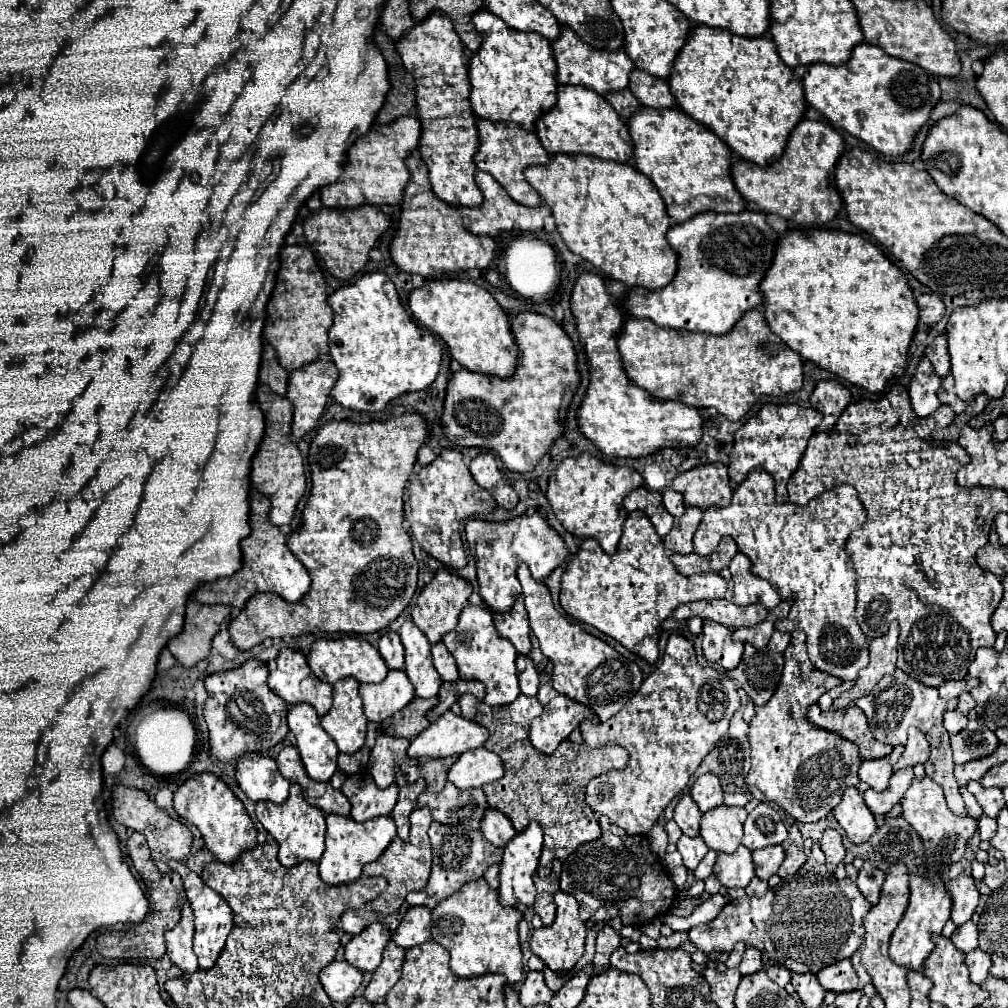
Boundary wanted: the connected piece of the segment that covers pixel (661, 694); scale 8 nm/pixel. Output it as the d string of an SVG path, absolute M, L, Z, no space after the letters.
M671 634L661 664L649 678L643 680L639 692L621 710L603 724L595 726L591 720L585 720L579 726L583 742L587 746L599 748L613 742L629 752L629 764L623 772L601 774L587 784L589 808L607 816L613 824L619 824L619 828L629 834L647 834L659 820L665 806L687 786L689 778L695 774L713 744L717 744L717 740L727 732L729 720L737 708L739 694L735 690L735 684L729 678L721 676L717 670L699 666L695 660L693 642L689 642L681 634Z

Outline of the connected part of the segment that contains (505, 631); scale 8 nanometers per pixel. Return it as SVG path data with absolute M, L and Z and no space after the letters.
M519 596L515 600L515 606L511 612L497 612L493 614L493 622L501 638L509 640L517 652L527 654L531 652L531 640L529 640L529 622L527 622L527 610L523 606L523 598Z

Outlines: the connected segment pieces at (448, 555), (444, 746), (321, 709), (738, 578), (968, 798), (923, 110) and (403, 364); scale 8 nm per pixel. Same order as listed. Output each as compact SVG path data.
M451 448L443 450L431 464L423 466L421 472L417 474L417 484L413 486L417 486L409 488L409 504L411 504L409 524L413 536L429 556L437 558L447 568L453 570L463 568L467 564L467 556L463 552L459 524L465 518L493 512L497 506L493 496L473 480L463 460L463 454Z
M453 714L439 716L427 730L411 740L409 758L447 758L481 748L489 738L487 728Z
M283 648L277 656L277 668L269 674L271 690L289 704L311 704L319 716L325 716L333 702L333 688L321 682L307 668L303 652Z
M737 552L735 558L729 564L729 570L733 574L733 602L737 606L749 606L749 604L763 604L767 610L773 610L781 598L773 590L773 586L749 572L751 562L745 554Z
M966 786L960 787L959 790L969 815L973 818L979 819L983 814L981 806L975 800L974 796L968 791Z
M867 42L853 48L851 60L841 66L811 64L803 78L807 102L851 136L885 156L903 156L913 148L919 130L941 100L939 80L923 68L885 54Z
M371 272L361 276L357 282L339 288L327 298L333 308L333 326L329 330L331 358L339 370L339 380L331 390L331 396L345 408L359 412L381 412L385 406L407 392L419 392L431 386L439 374L441 364L441 342L427 328L411 320L407 310L401 306L395 284L385 272Z

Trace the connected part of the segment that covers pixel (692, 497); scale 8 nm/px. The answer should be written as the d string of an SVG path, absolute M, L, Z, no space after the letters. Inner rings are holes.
M705 464L691 472L683 472L673 480L671 488L683 494L685 506L697 506L701 510L711 506L729 506L733 492L723 464Z

